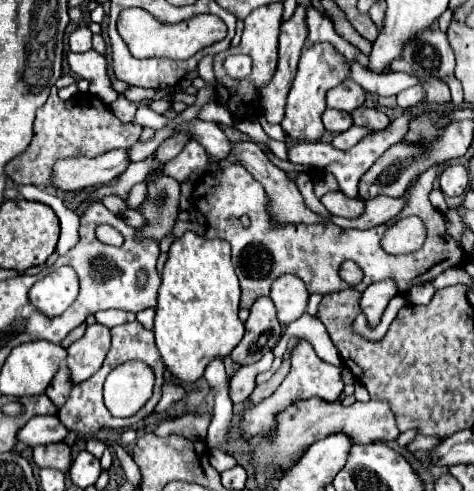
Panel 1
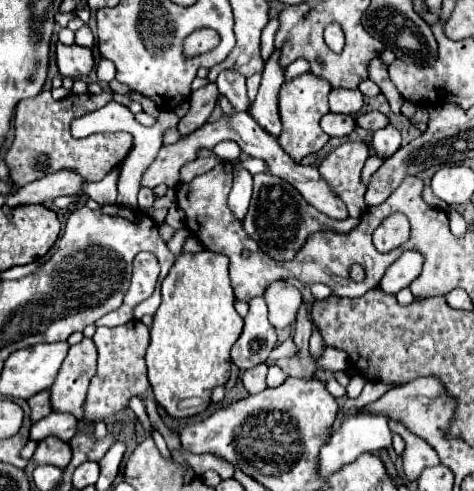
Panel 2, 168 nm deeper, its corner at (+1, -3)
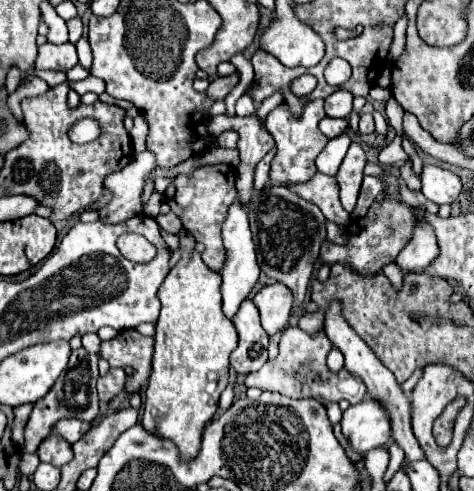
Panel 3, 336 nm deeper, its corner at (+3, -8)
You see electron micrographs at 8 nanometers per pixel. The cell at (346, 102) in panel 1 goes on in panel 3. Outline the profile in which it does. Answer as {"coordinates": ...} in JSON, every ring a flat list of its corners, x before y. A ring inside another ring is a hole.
{"coordinates":[[336,90,326,100,326,114,330,118,348,118,352,112,352,94,346,90]]}

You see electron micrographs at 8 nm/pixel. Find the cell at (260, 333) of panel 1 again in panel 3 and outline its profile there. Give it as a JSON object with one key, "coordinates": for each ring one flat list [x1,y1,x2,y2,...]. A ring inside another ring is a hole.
{"coordinates":[[250,298,240,306,240,312,232,318,240,342,230,356,230,366,238,374,250,374,260,370,268,360,268,334,260,324,260,312]]}

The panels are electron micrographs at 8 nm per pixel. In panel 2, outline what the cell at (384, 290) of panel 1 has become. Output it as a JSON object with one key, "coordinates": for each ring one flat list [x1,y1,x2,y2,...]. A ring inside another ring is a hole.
{"coordinates":[[404,251,384,273,380,287,386,293,398,293,400,289,408,287,422,271,424,257,420,251]]}

